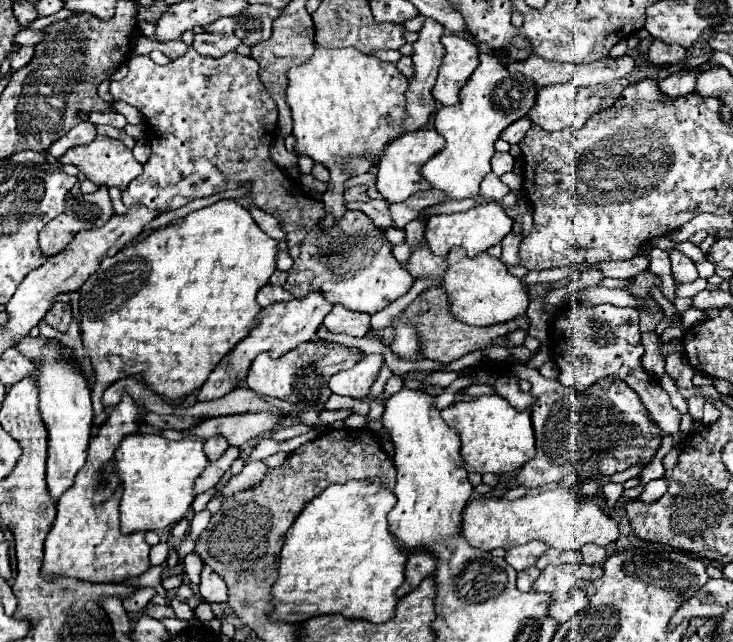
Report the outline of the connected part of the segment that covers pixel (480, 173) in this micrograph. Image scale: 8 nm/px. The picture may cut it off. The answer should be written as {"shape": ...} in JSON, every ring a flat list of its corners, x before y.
{"shape":[[493,53,479,55,479,67,461,89,461,103,455,107,441,107,435,115,435,131,445,137,447,145,421,169,423,177,449,195,449,199,467,199,479,195,479,183,491,171,493,143,499,133,535,105,537,87,521,73,509,73]]}

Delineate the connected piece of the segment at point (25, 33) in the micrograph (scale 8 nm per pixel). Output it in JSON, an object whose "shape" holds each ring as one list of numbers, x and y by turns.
{"shape":[[21,29,17,33,17,45,37,45,39,39,43,39,45,29,35,31,35,29]]}

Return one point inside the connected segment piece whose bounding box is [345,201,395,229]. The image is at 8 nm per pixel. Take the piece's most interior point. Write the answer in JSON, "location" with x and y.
{"location":[378,210]}

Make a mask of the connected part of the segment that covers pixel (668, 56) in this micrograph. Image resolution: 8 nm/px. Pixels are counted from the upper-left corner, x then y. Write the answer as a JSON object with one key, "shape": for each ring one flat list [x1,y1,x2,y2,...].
{"shape":[[654,39,649,49,649,61,653,65,679,65,685,53,687,51,679,45,668,45,659,39]]}

